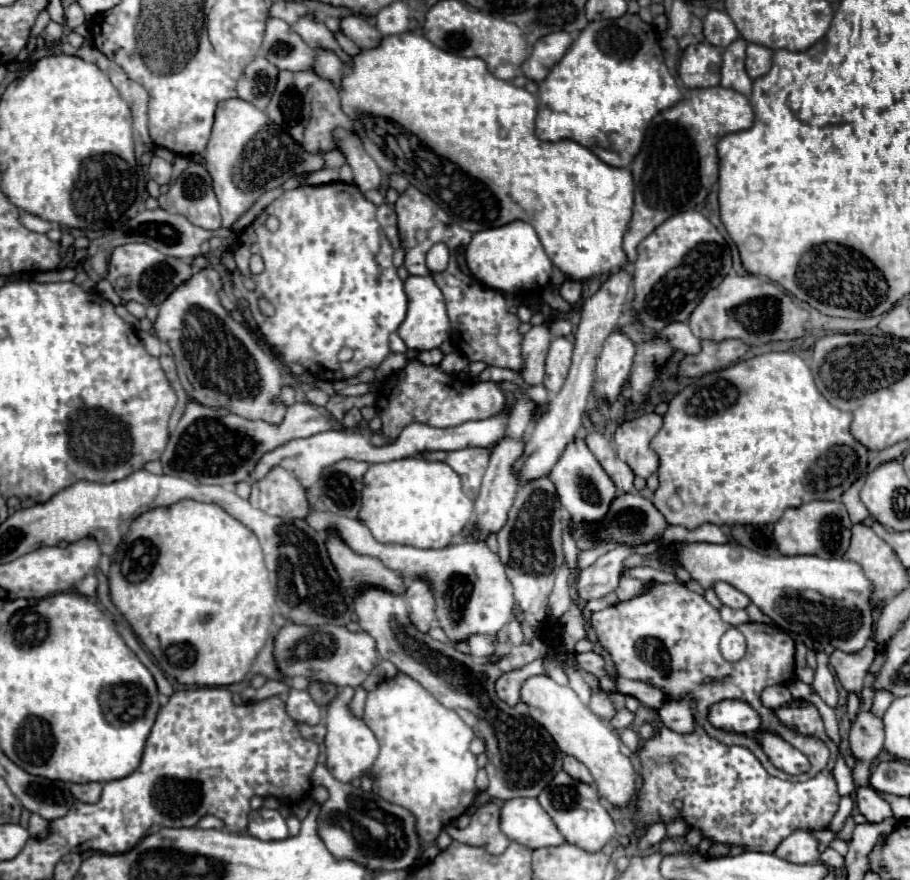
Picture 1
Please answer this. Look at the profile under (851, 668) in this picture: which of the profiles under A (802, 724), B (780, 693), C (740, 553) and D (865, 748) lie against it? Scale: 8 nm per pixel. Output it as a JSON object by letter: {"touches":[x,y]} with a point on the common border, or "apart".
{"A":"apart","B":"apart","C":{"touches":[855,651]},"D":{"touches":[863,686]}}

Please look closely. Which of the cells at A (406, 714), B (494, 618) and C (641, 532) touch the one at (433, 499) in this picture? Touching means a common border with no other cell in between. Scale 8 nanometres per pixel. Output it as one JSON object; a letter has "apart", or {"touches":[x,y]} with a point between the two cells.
{"A":"apart","B":{"touches":[401,543]},"C":"apart"}

